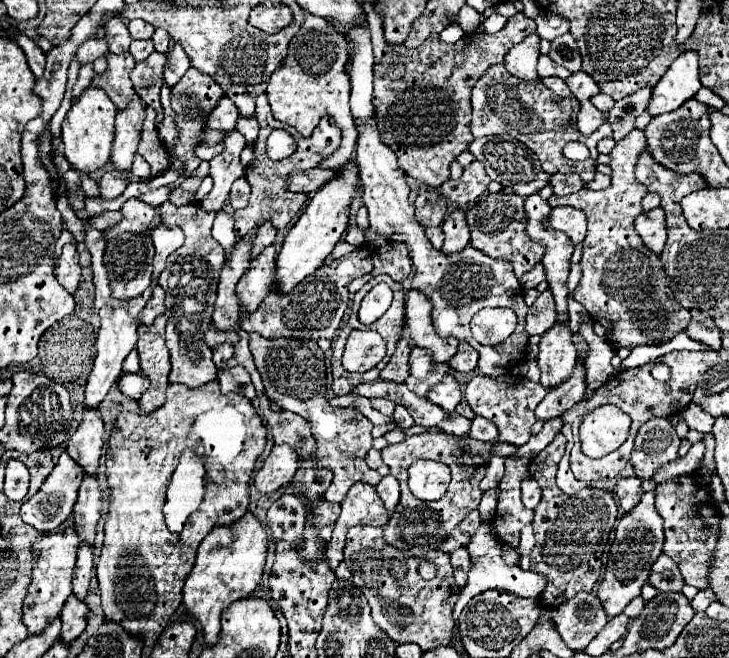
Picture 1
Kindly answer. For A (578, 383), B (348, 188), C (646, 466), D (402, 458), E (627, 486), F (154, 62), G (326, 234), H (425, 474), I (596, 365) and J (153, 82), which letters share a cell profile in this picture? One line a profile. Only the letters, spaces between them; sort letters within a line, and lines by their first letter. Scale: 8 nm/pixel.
A
B G
C
D
E
F J
H
I

